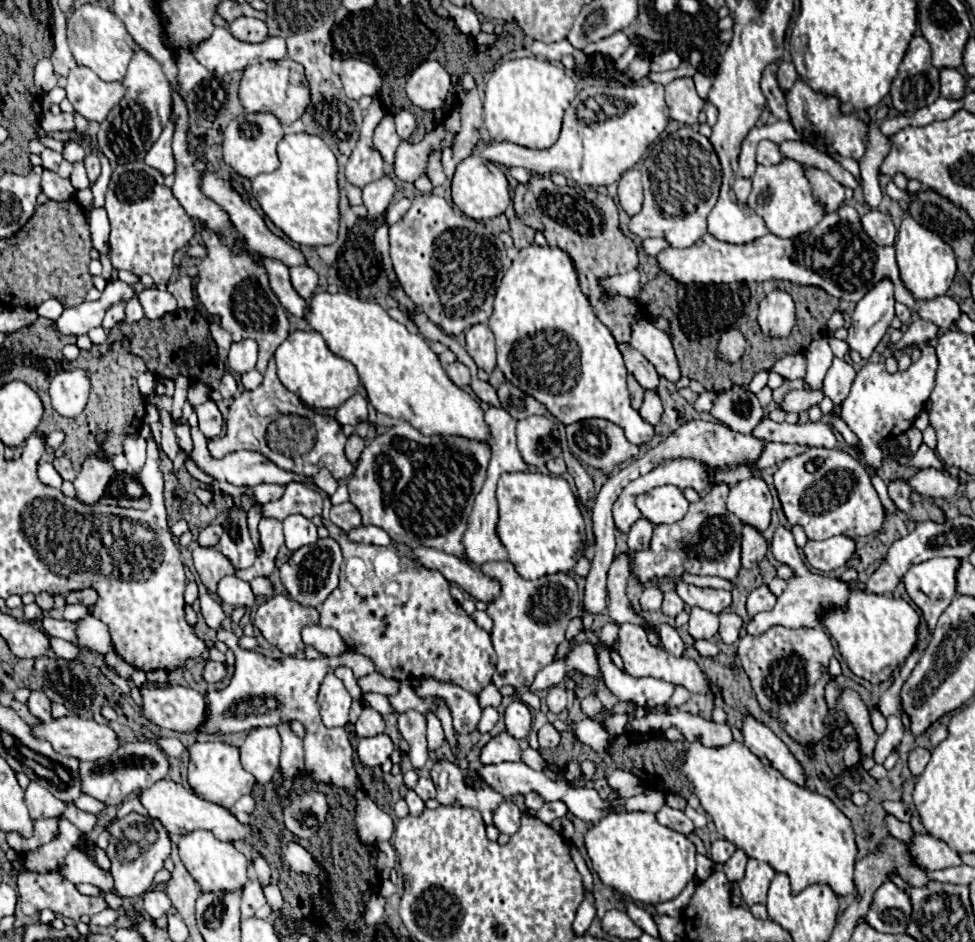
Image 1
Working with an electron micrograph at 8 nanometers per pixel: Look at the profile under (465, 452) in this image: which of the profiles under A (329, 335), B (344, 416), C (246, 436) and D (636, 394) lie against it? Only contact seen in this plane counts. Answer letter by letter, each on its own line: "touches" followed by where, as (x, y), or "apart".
A: touches (442, 435)
B: apart
C: touches (351, 474)
D: apart

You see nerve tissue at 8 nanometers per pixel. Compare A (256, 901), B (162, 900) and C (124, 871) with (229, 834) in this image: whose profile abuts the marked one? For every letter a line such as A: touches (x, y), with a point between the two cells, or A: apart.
A: apart
B: apart
C: touches (161, 824)

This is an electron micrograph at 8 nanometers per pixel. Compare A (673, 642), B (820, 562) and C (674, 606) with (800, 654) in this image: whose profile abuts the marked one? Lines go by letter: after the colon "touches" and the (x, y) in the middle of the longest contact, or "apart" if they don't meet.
A: apart
B: apart
C: apart

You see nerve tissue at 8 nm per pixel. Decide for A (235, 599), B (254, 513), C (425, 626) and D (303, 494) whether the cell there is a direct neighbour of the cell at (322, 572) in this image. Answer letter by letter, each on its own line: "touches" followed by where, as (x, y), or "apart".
A: apart
B: apart
C: touches (339, 574)
D: apart

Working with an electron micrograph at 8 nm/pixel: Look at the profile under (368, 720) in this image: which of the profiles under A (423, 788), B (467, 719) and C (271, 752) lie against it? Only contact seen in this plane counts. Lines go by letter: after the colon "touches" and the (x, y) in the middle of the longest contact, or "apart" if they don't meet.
A: apart
B: apart
C: apart

